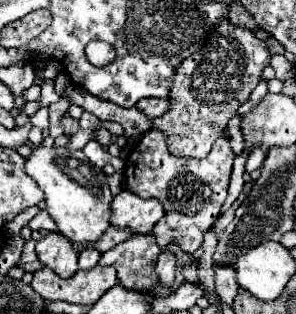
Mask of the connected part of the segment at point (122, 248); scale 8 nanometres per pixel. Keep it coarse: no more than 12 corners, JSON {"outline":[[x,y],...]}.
{"outline":[[153,234],[131,236],[101,254],[119,284],[167,296],[155,278],[163,250]]}

